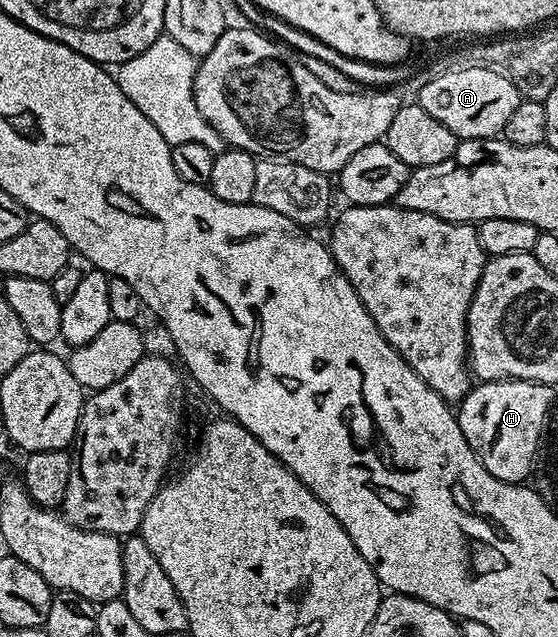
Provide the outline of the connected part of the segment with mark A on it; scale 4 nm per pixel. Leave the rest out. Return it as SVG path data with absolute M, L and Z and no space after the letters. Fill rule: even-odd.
M461 68L461 72L445 72L428 79L419 90L417 105L460 140L502 135L505 120L509 120L513 108L521 101L514 84L489 68Z

